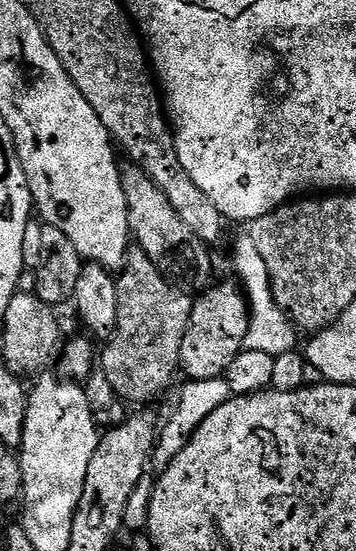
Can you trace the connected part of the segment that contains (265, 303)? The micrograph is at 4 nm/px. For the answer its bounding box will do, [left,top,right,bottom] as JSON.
[231,231,301,358]

